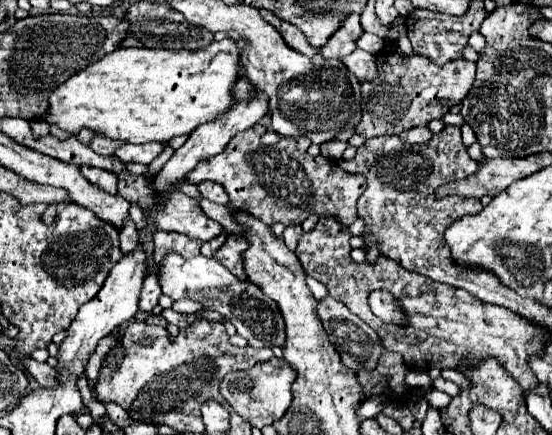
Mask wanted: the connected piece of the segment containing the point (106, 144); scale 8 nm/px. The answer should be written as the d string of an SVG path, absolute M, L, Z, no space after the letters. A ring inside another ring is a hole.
M97 135L97 137L89 143L89 147L91 147L93 151L97 151L99 155L113 155L113 151L115 151L117 147L121 147L121 145L125 145L125 143L121 143L119 139L109 139L109 137L105 137L105 135Z

